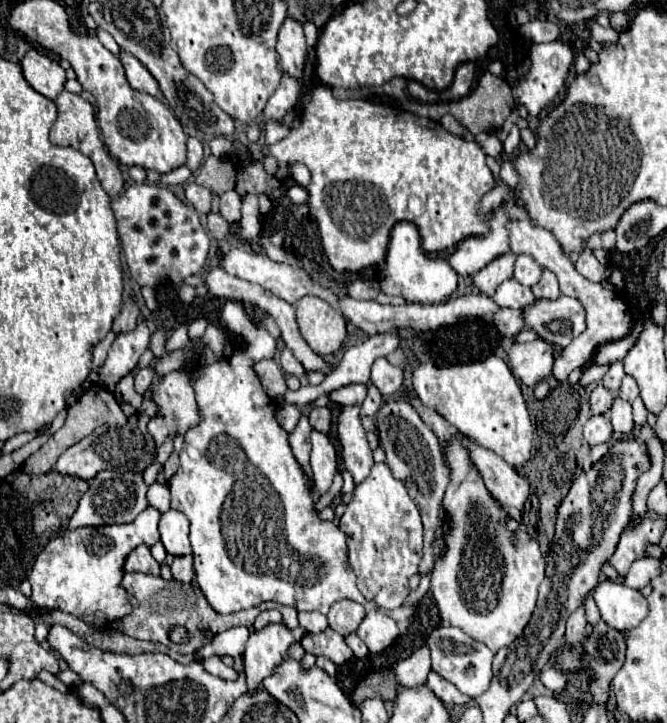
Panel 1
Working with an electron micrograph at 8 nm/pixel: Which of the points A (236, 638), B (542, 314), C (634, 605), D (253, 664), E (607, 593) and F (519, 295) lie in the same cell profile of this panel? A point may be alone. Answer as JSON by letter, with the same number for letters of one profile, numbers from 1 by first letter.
{"A":1,"B":2,"C":3,"D":4,"E":3,"F":5}

